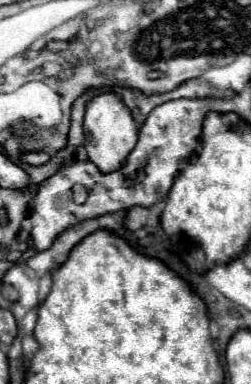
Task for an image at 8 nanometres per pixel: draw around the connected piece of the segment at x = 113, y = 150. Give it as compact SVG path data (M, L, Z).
M113 92L99 94L87 104L83 128L85 128L85 150L87 150L87 156L89 156L89 160L93 164L97 164L99 172L105 172L105 174L117 172L117 168L121 168L121 164L125 164L125 156L129 156L129 152L137 144L139 126L131 118L131 112L121 102L121 98L117 94L113 94Z

